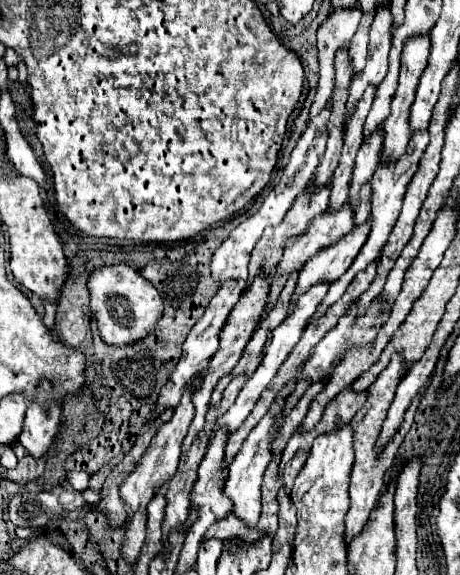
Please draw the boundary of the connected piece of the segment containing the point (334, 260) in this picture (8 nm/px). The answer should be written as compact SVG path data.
M371 216L363 224L355 226L349 234L345 234L331 246L319 250L315 256L311 256L305 262L305 266L301 268L301 274L299 274L299 284L293 294L289 312L295 310L295 298L299 298L299 294L303 294L303 290L309 290L315 282L321 282L321 280L341 278L349 270L351 262L363 248L363 242L367 240L369 230L371 230Z

